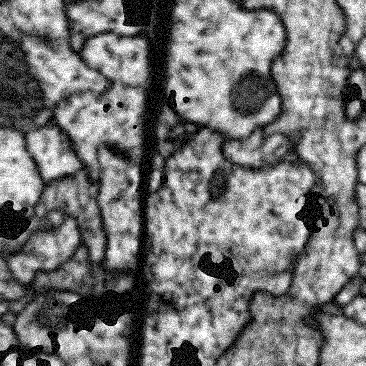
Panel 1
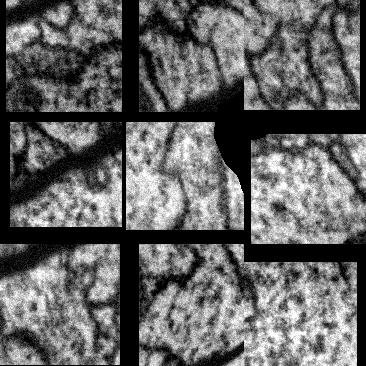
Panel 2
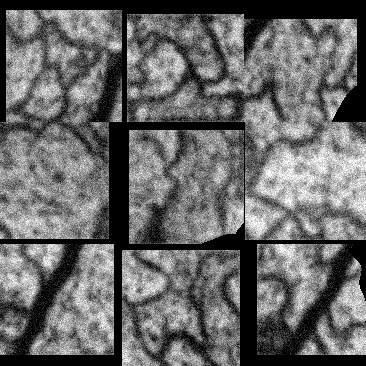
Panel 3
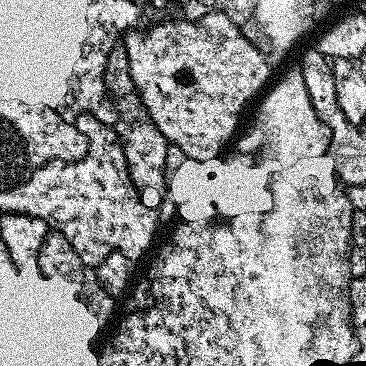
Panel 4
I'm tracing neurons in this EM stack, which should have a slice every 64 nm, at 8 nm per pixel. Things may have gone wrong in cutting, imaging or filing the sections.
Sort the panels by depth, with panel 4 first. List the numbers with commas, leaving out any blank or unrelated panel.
4, 2, 3, 1

